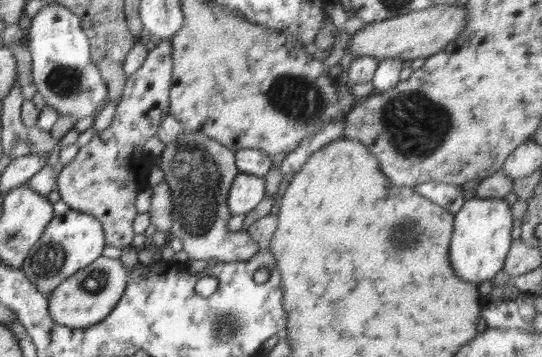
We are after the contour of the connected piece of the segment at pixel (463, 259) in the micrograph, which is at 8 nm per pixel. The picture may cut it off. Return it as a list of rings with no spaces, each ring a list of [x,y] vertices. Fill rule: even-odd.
[[[470,198],[455,213],[453,234],[449,247],[449,258],[452,269],[460,279],[468,282],[492,280],[503,265],[512,245],[510,232],[514,227],[511,207],[503,198],[480,199]]]

